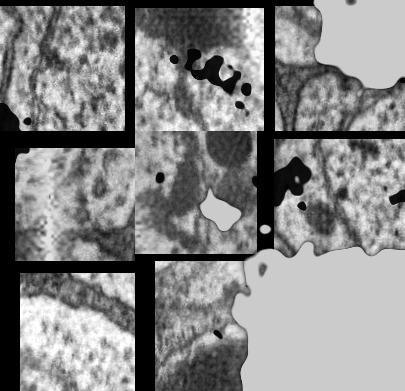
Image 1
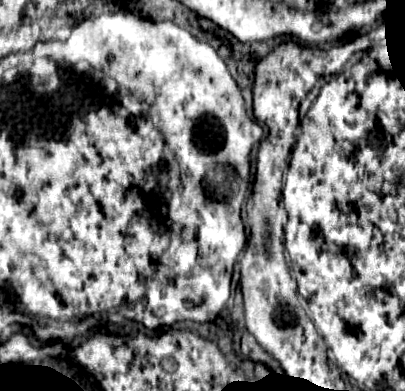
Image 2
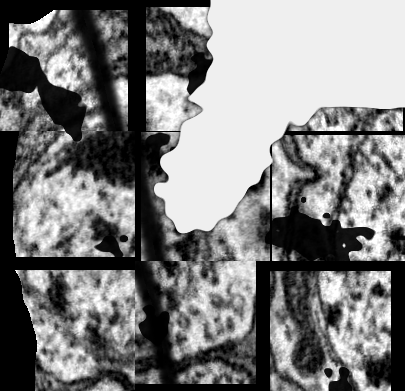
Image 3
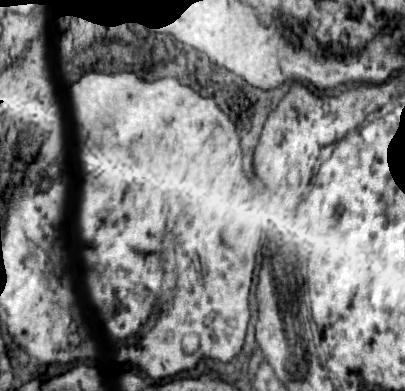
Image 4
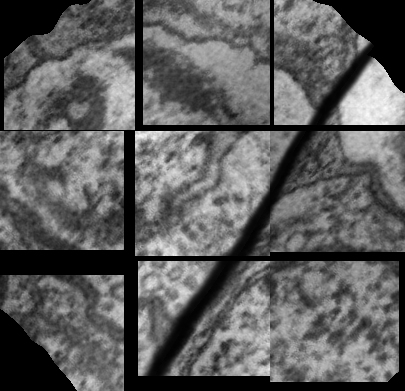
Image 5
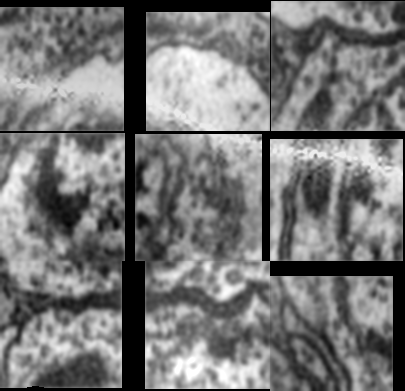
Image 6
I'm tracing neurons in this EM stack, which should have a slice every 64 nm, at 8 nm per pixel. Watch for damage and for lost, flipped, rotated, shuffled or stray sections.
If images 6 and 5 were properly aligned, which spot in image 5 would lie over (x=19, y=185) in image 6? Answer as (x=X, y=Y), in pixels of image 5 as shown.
(x=77, y=77)

